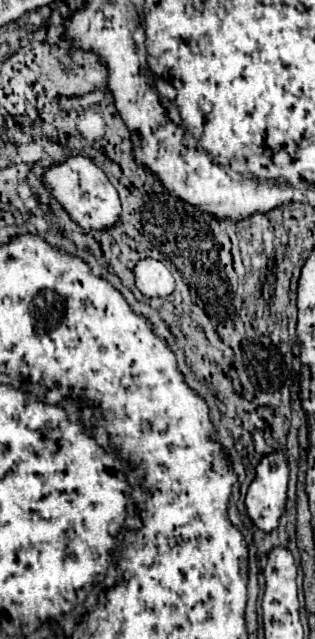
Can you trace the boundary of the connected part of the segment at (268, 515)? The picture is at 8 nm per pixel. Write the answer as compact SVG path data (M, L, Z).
M280 450L264 456L256 466L256 480L250 484L246 494L248 516L264 532L270 532L278 526L286 504L286 484L286 452Z

